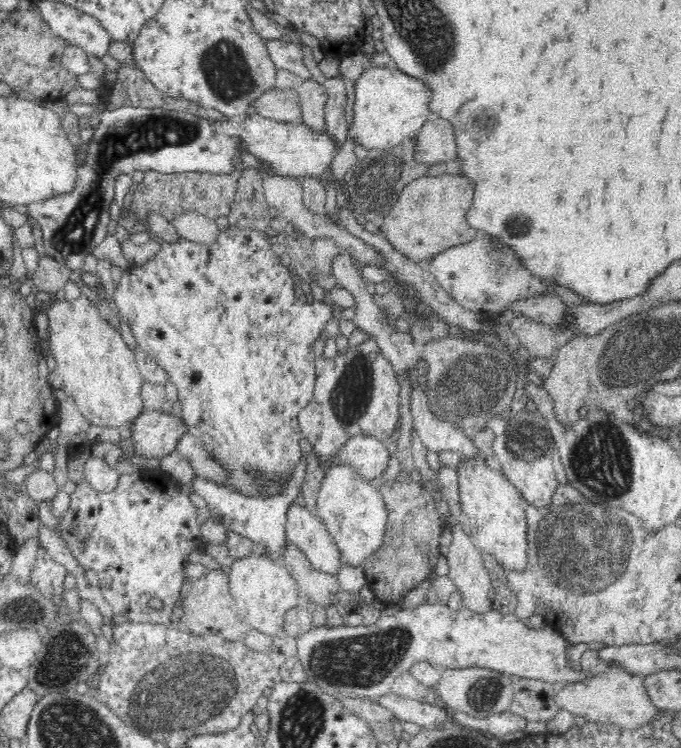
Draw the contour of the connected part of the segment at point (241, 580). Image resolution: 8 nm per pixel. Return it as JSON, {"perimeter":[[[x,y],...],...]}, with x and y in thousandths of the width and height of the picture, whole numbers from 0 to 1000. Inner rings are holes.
{"perimeter":[[[379,735],[364,746],[342,750],[336,765],[336,791],[347,805],[347,813],[355,816],[355,821],[376,821],[355,826],[361,826],[364,834],[370,834],[376,842],[396,850],[416,842],[414,829],[426,813],[445,807],[436,781],[423,762],[411,750]]]}

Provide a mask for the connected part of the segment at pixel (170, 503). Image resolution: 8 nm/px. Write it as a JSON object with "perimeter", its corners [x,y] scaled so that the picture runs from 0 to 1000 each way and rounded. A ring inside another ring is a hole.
{"perimeter":[[[238,628],[217,630],[207,634],[194,634],[186,630],[179,630],[175,636],[173,647],[170,652],[160,659],[148,659],[138,655],[126,642],[119,642],[110,652],[110,656],[103,660],[103,671],[100,682],[88,695],[85,701],[85,713],[91,715],[91,721],[97,723],[97,731],[106,737],[109,745],[115,747],[117,755],[123,758],[123,762],[135,761],[141,765],[145,777],[145,785],[154,802],[164,810],[166,821],[173,824],[179,822],[189,826],[194,830],[204,830],[206,833],[250,833],[253,832],[254,811],[261,803],[261,793],[264,791],[269,778],[269,766],[272,755],[276,753],[276,743],[285,737],[291,737],[298,731],[300,722],[295,719],[295,706],[291,702],[291,680],[288,675],[282,672],[278,660],[267,658],[261,646],[251,640]],[[226,798],[233,798],[241,806],[241,811],[236,817],[229,817],[220,813],[220,802],[226,802]]]}

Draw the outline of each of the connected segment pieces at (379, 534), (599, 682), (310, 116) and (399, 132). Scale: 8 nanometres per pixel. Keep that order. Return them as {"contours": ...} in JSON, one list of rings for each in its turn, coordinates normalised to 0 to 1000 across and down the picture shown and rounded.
{"contours":[[[[492,614],[492,623],[486,623],[471,644],[471,651],[464,670],[463,689],[473,694],[479,707],[488,715],[490,725],[496,729],[501,751],[529,758],[564,725],[564,709],[570,701],[570,680],[558,660],[555,644],[535,640],[526,630],[514,622]]],[[[906,888],[885,889],[860,908],[819,917],[816,926],[815,939],[822,948],[831,948],[847,957],[858,957],[862,964],[871,967],[940,973],[966,955],[966,948],[952,932],[946,909],[940,902],[924,898]]],[[[458,103],[445,106],[438,114],[438,140],[443,148],[442,163],[458,174],[476,172],[476,142],[482,134],[477,114],[470,114]]],[[[584,90],[537,91],[529,104],[520,107],[518,167],[512,171],[520,193],[540,201],[576,201],[589,189],[606,184],[634,154],[628,136],[636,120],[617,106],[596,100]]]]}

